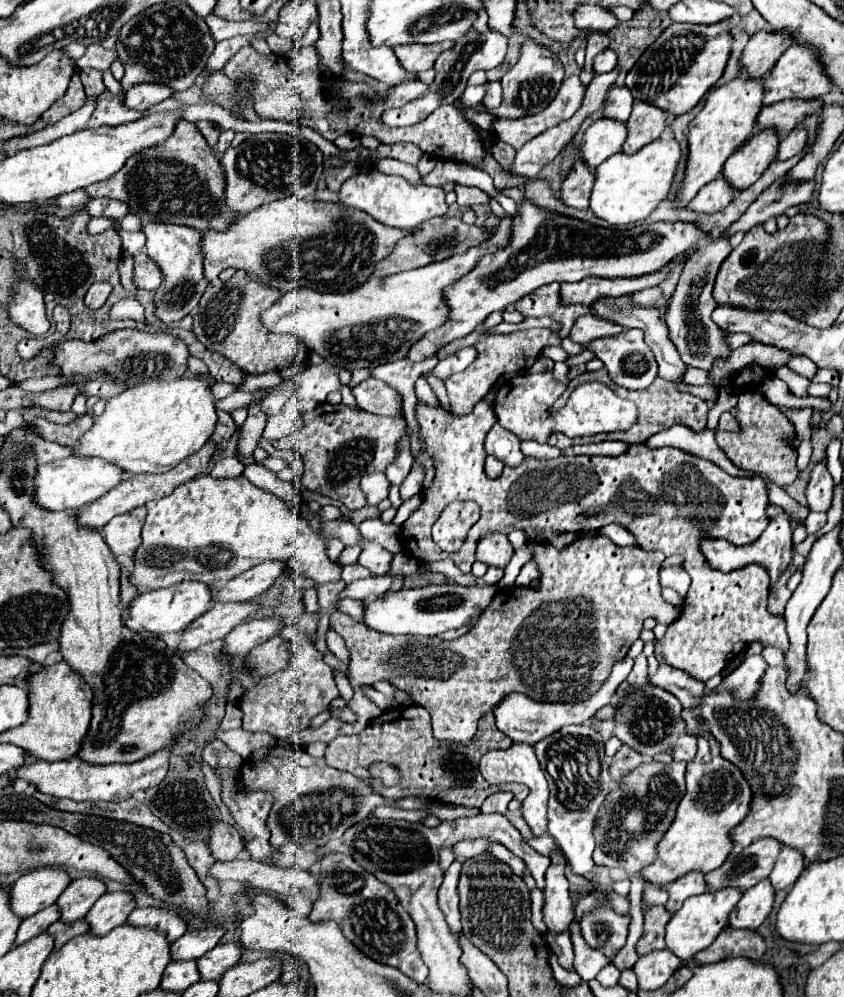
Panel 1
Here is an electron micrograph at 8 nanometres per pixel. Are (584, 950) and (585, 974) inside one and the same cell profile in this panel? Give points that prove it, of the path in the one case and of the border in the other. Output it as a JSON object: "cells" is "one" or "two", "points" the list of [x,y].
{"cells":"one","points":[[580,968]]}

